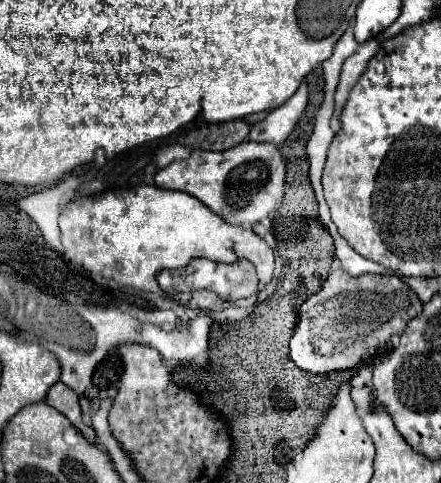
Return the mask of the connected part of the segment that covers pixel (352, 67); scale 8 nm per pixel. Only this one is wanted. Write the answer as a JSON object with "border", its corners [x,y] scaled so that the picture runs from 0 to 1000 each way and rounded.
{"border":[[[839,83],[839,87],[825,87],[812,95],[812,104],[785,120],[780,137],[776,137],[776,153],[771,153],[771,170],[762,178],[762,232],[757,232],[757,244],[753,244],[753,257],[766,257],[766,236],[776,232],[776,219],[794,195],[794,182],[803,178],[803,170],[821,157],[821,149],[830,145],[839,120],[857,108],[857,87],[853,83]]]}

